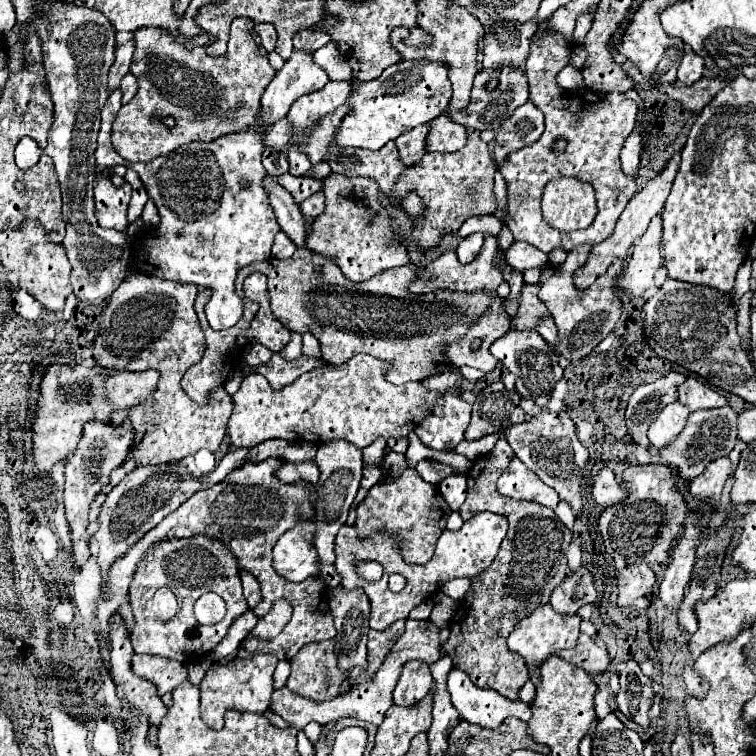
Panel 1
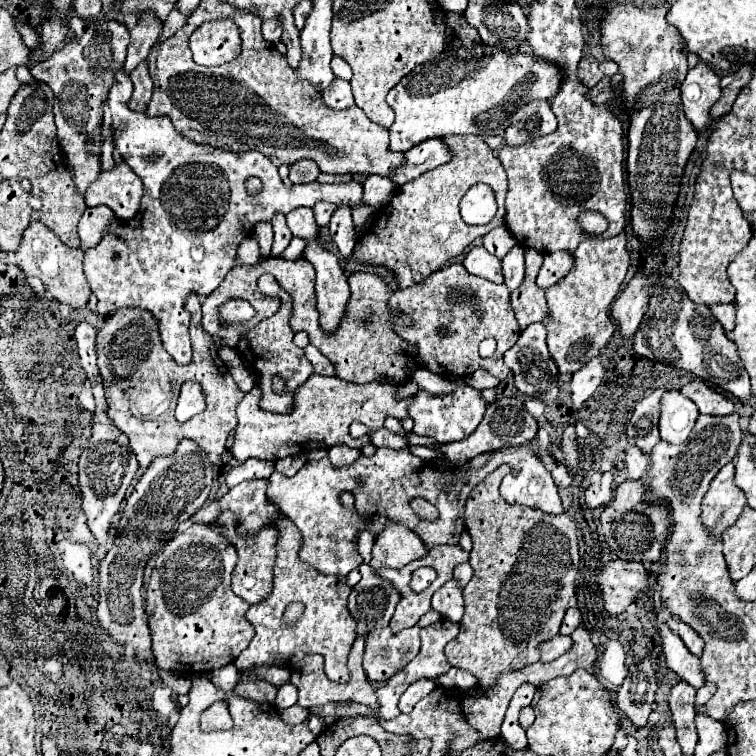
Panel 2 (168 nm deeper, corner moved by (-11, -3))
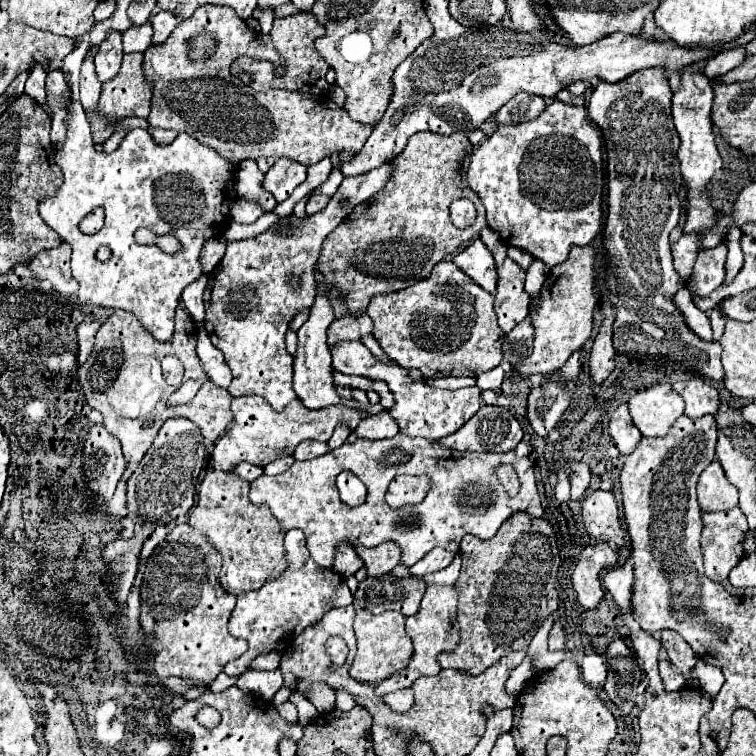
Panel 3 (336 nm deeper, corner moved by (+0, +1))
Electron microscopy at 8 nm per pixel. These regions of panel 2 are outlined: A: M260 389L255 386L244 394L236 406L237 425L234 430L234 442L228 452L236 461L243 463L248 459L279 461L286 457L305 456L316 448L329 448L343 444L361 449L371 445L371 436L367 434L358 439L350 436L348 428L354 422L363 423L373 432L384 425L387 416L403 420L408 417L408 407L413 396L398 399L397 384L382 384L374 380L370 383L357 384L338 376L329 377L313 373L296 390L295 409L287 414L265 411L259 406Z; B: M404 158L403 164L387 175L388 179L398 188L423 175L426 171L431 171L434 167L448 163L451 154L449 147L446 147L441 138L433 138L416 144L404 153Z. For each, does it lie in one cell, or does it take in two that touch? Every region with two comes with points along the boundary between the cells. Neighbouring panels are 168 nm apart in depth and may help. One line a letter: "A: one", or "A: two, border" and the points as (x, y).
A: one
B: one

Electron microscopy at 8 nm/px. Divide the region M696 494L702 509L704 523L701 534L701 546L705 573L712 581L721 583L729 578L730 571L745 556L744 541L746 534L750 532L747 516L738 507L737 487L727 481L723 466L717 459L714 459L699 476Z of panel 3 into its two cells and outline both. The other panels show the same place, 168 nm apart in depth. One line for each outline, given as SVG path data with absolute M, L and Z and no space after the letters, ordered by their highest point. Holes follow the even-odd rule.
M717 459L699 476L696 494L702 512L729 510L738 506L738 489L727 481L723 466Z
M739 507L729 510L715 510L702 512L704 528L701 534L701 546L704 557L705 573L709 579L721 583L729 578L730 571L734 569L745 556L744 541L750 532L747 516Z

